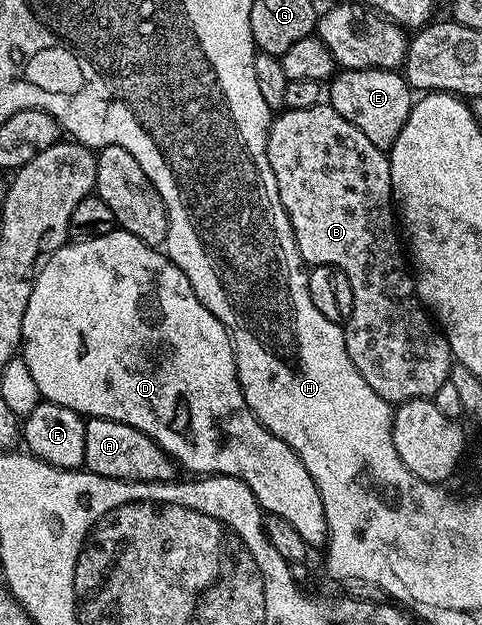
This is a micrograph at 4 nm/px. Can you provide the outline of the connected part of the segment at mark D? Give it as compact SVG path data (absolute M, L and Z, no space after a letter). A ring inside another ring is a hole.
M119 227L94 239L69 240L58 251L54 251L54 255L48 257L36 277L30 303L26 303L26 315L22 319L20 343L26 367L30 367L30 375L34 375L34 383L38 383L38 391L43 400L53 401L62 407L70 407L85 418L110 419L142 431L150 439L154 439L154 443L158 443L158 447L162 447L162 451L177 462L181 470L189 469L192 472L189 474L236 477L239 481L245 481L260 504L261 510L265 514L273 513L286 519L286 522L302 535L302 539L309 547L323 546L327 542L330 534L326 523L326 511L322 507L322 495L318 495L318 487L310 471L306 471L306 467L298 460L296 452L289 445L281 443L252 414L252 409L244 398L244 389L238 383L236 357L232 353L232 338L228 336L228 328L204 306L198 295L194 295L190 279L186 279L184 272L170 260L167 252L142 243L142 239L130 235Z

